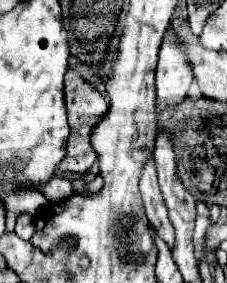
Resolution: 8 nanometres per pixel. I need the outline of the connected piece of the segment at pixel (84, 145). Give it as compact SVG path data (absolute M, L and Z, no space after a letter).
M70 68L66 72L66 110L68 110L68 124L70 124L70 136L68 136L68 144L66 144L66 156L62 158L62 162L58 164L58 172L72 172L72 174L84 174L90 170L90 166L96 162L96 152L90 144L90 134L92 128L104 118L104 114L108 112L108 102L106 98L94 88L94 84L86 82L78 70Z

